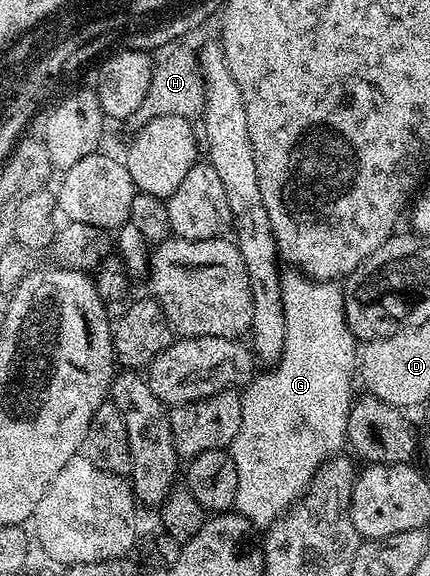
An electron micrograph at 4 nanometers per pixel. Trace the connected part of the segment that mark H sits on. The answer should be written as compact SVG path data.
M178 40L165 43L153 50L151 59L151 79L149 92L141 100L141 108L133 115L136 123L142 124L161 116L181 116L191 120L202 115L206 104L206 85L203 83L202 70L199 67L199 55L196 47L186 46L186 41Z

